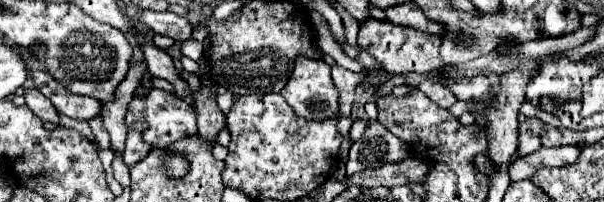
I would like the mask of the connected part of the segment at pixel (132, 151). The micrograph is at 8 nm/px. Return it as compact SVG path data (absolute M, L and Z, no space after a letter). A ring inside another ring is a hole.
M137 122L127 132L127 144L125 144L125 150L123 150L123 160L125 160L127 166L133 166L133 162L145 158L145 154L149 154L149 150L151 150L151 144L147 146L143 142L143 132L141 132L143 128L145 128L145 124Z

